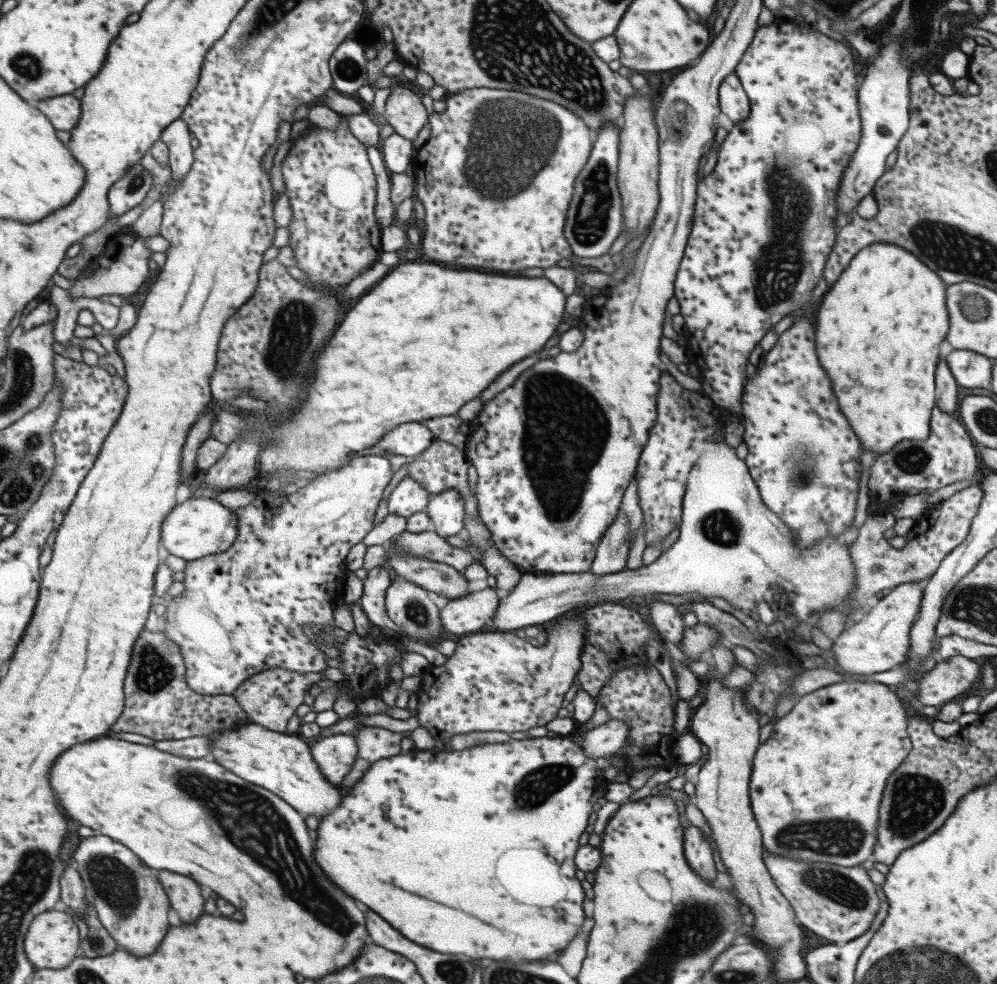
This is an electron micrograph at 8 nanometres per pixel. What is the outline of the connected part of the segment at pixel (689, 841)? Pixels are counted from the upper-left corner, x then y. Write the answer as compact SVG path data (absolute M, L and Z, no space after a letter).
M689 824L684 828L683 854L687 864L706 881L715 878L715 864L711 855L711 846L705 837L701 835L699 828Z

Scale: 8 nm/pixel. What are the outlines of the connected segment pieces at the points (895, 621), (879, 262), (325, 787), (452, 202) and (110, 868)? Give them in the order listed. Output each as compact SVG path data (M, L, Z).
M905 582L885 591L879 602L834 638L829 650L835 657L829 660L830 667L842 674L865 676L899 669L908 653L909 630L918 616L922 588L922 582Z
M876 242L855 253L829 288L813 314L816 324L813 348L855 436L865 450L873 450L877 456L897 442L923 441L929 432L930 410L936 405L933 372L939 344L949 328L946 284L907 249Z
M251 722L227 729L218 728L207 737L210 738L211 760L245 782L271 791L302 816L329 814L340 803L344 789L324 779L305 740Z
M480 87L448 94L443 101L445 102L444 112L433 112L433 114L428 115L427 123L431 134L429 134L429 138L423 146L413 154L410 163L411 174L415 181L416 196L423 205L423 209L425 209L425 231L423 232L423 239L420 241L422 253L435 263L447 262L447 264L475 266L475 268L483 268L483 270L549 268L549 266L556 265L559 260L569 258L572 252L567 241L563 238L561 230L572 197L573 183L585 166L592 146L588 126L581 118L571 114L567 108L557 106L555 102L547 102L547 100L529 96L529 94L521 94L521 92Z
M105 835L80 837L79 843L72 856L74 865L84 888L84 896L87 901L93 903L97 918L109 936L117 945L133 956L147 956L151 954L167 930L167 910L170 904L164 893L158 877L153 876L150 868L140 861L124 844Z

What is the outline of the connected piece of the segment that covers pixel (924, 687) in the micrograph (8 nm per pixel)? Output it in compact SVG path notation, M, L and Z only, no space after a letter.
M955 655L946 658L944 661L937 659L935 666L930 671L926 671L918 679L917 689L915 689L915 698L922 706L934 706L939 708L940 705L953 701L955 696L963 694L969 684L974 680L978 680L981 674L981 661L973 661L973 659Z

